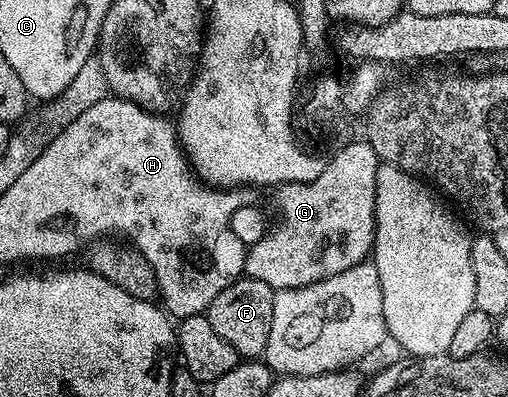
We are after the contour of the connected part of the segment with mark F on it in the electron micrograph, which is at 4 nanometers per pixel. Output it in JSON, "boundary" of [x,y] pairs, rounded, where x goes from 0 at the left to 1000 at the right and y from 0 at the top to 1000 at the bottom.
{"boundary":[[[474,695],[455,710],[409,768],[406,796],[421,824],[421,836],[461,877],[467,894],[480,907],[504,907],[518,894],[531,856],[531,816],[539,816],[539,746],[543,733],[516,705]]]}

